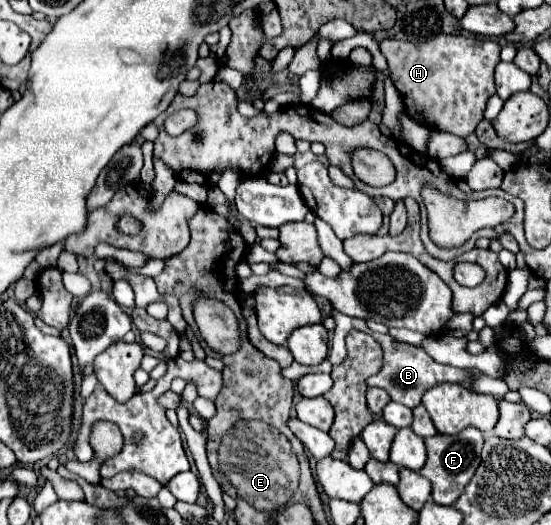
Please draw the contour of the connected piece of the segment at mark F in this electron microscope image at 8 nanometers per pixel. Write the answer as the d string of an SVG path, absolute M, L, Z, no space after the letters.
M467 427L455 435L433 435L425 439L427 443L427 463L419 471L423 477L427 477L433 485L431 497L439 505L453 505L457 497L463 493L465 485L475 475L475 469L481 463L481 449L483 449L483 433L475 427Z

